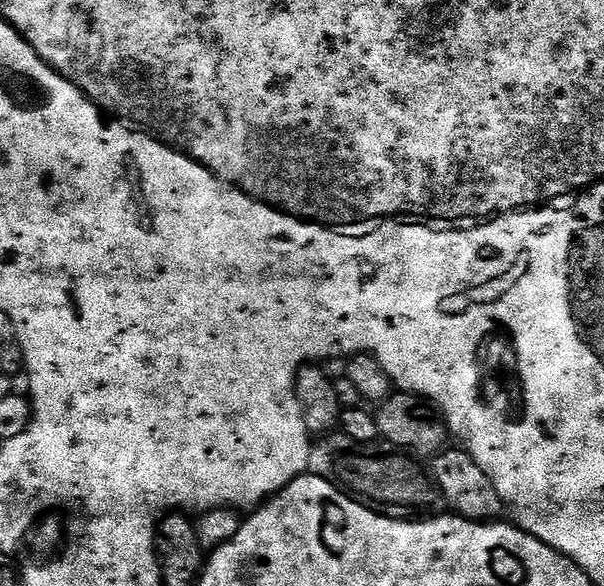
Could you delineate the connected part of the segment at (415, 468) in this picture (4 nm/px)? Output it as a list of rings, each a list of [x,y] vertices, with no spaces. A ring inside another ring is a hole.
[[[342,433],[316,438],[309,453],[310,474],[329,481],[337,490],[357,500],[362,507],[390,519],[416,520],[440,514],[445,507],[443,494],[430,470],[410,454],[379,446],[378,442],[353,441],[353,437]]]

